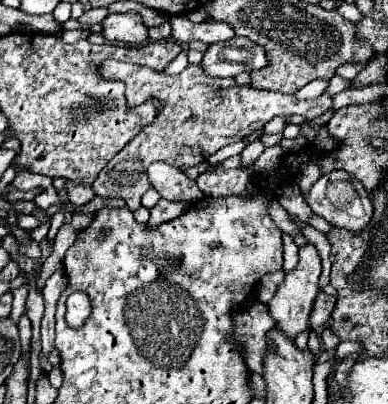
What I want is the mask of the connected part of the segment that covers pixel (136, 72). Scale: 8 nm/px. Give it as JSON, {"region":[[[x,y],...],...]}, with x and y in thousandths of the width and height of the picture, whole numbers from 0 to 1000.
{"region":[[[271,146],[250,161],[250,181],[265,196],[322,205],[322,240],[335,267],[394,240],[420,250],[420,270],[405,295],[379,309],[312,379],[302,379],[240,453],[250,488],[317,493],[338,522],[363,512],[363,488],[384,468],[379,413],[389,403],[425,399],[456,418],[503,413],[534,399],[570,364],[621,349],[647,324],[678,319],[678,309],[709,285],[781,285],[791,295],[812,295],[858,265],[858,240],[843,230],[822,235],[817,245],[776,250],[760,235],[673,225],[642,210],[621,215],[606,205],[606,196],[544,191],[518,171],[518,161],[482,161],[482,171],[461,186],[425,186],[363,161]]]}

